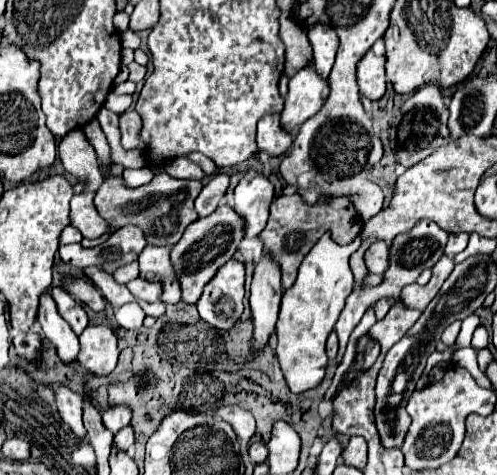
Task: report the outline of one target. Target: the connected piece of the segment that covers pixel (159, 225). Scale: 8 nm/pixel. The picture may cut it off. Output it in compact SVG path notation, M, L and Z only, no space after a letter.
M114 166L110 170L110 178L104 180L100 190L94 196L94 206L98 214L112 226L112 228L124 228L128 224L136 224L144 230L148 244L152 246L174 246L186 226L190 222L198 220L198 212L194 210L194 200L202 190L200 180L178 180L168 176L166 172L154 176L154 180L146 186L140 186L136 190L128 190L122 186L122 166Z

